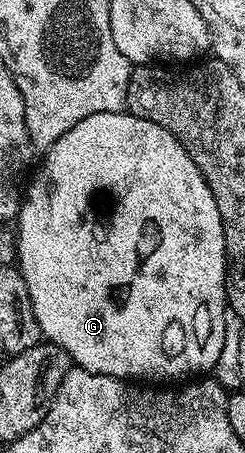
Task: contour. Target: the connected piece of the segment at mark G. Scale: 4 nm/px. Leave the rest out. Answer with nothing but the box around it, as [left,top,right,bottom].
[16,111,228,383]

